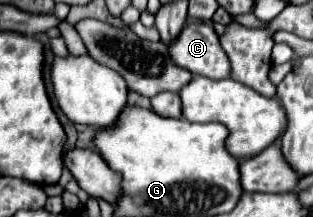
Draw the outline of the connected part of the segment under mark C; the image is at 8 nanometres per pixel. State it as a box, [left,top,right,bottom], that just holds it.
[168,22,230,80]

